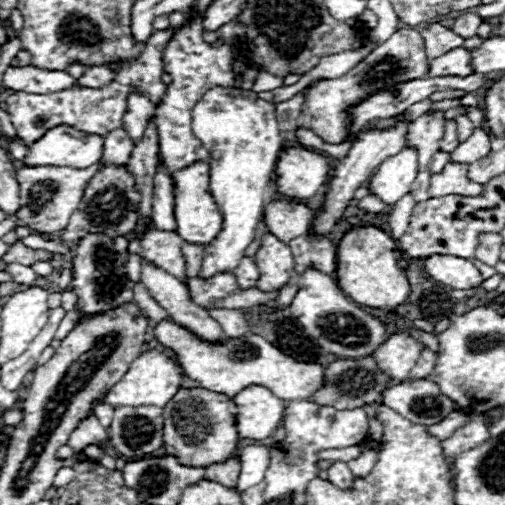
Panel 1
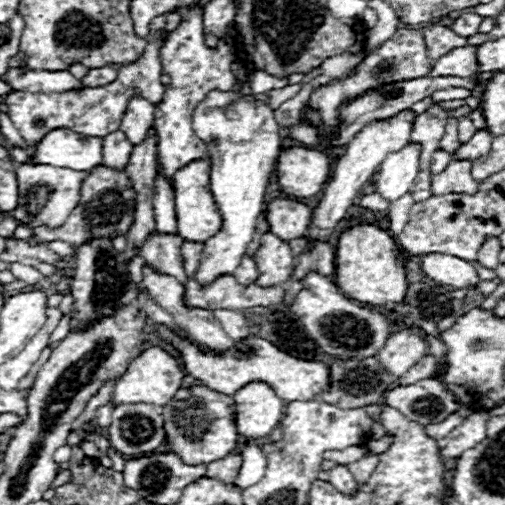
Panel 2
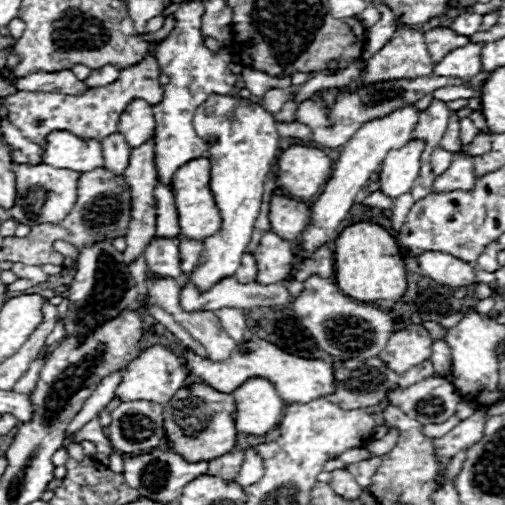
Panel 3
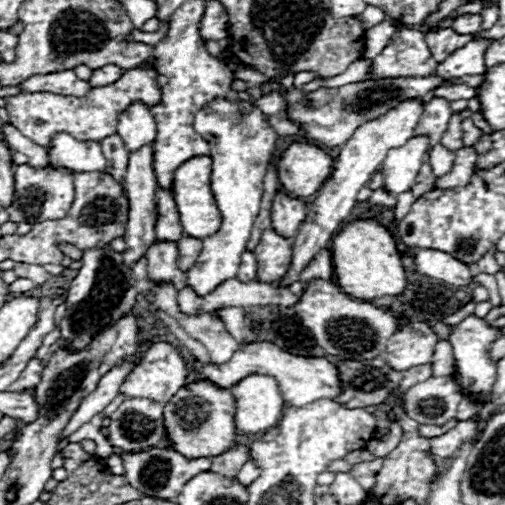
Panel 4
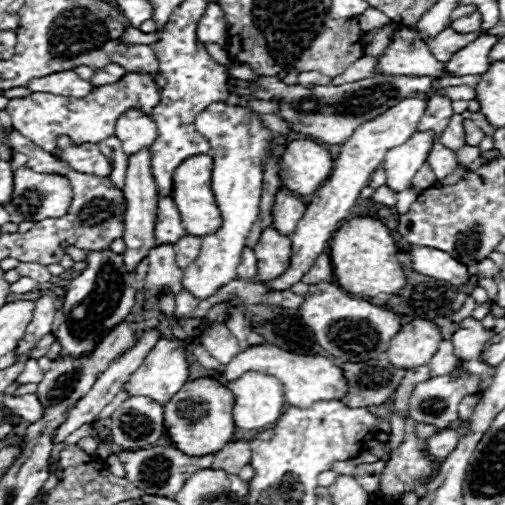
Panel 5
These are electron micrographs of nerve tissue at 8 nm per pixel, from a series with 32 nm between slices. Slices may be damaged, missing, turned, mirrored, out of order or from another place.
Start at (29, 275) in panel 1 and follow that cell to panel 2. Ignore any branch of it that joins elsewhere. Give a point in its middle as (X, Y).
(23, 272)

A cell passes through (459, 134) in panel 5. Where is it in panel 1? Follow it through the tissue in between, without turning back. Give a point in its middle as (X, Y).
(449, 143)

